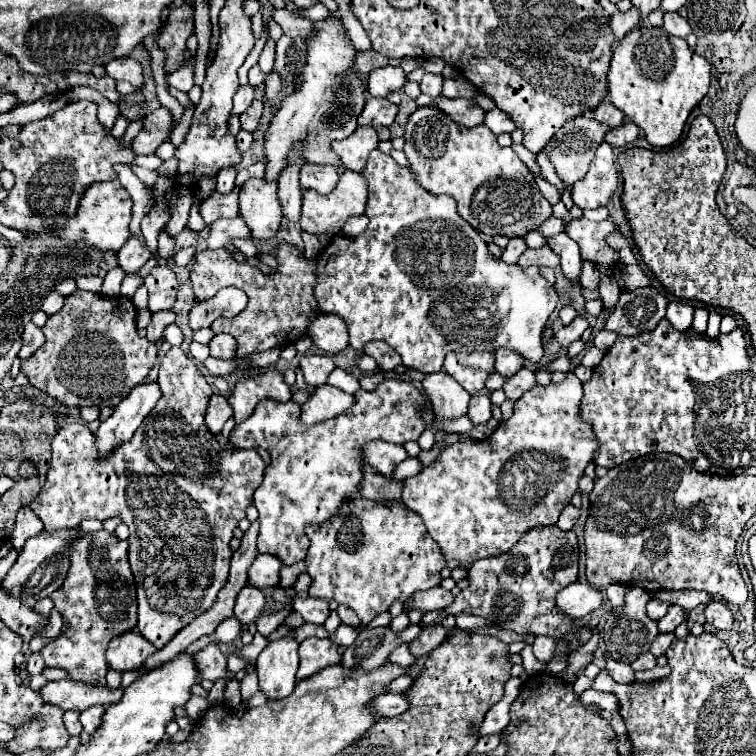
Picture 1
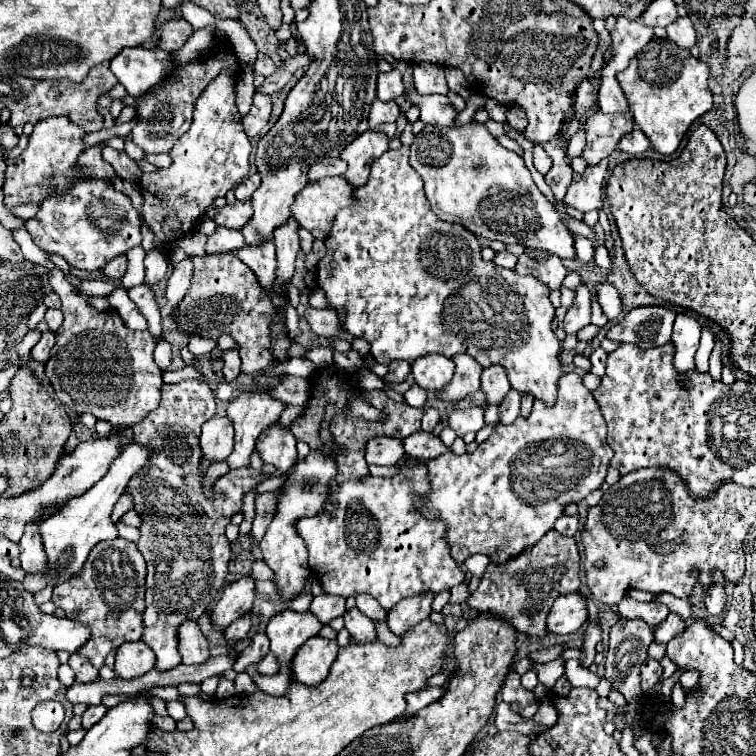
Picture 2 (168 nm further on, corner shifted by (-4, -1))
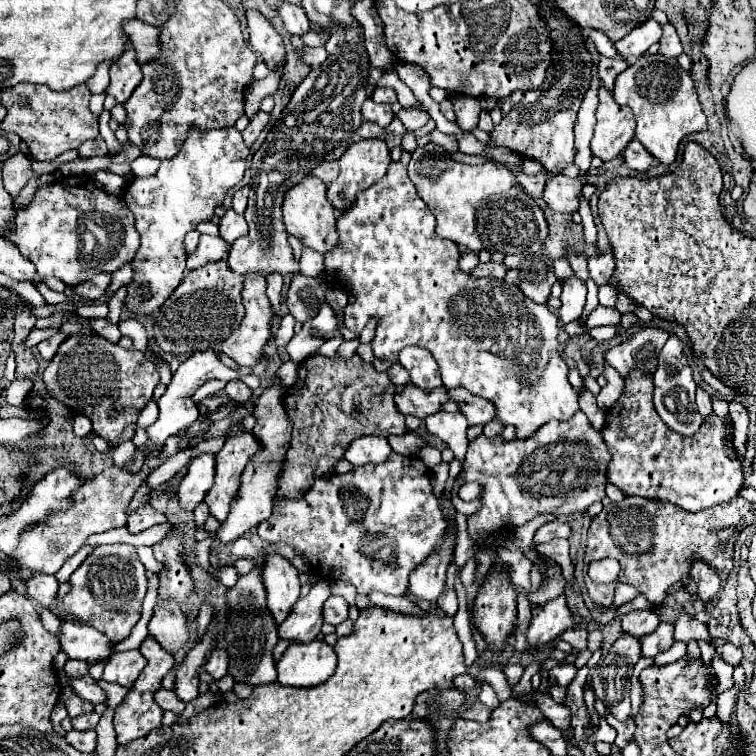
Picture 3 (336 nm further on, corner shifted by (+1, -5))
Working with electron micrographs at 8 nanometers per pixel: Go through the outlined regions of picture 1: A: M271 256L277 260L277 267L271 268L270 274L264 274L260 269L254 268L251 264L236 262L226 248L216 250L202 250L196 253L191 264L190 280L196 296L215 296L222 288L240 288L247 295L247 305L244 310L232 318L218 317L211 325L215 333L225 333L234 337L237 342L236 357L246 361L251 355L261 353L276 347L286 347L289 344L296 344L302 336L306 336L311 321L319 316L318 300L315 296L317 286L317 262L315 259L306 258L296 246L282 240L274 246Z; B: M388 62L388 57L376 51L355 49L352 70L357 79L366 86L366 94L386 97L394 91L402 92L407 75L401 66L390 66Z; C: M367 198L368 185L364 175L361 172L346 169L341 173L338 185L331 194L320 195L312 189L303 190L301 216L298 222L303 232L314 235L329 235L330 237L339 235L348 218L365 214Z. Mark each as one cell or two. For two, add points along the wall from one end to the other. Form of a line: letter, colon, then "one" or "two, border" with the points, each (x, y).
A: one
B: two, border (388, 65), (377, 67), (367, 77), (365, 85)
C: one

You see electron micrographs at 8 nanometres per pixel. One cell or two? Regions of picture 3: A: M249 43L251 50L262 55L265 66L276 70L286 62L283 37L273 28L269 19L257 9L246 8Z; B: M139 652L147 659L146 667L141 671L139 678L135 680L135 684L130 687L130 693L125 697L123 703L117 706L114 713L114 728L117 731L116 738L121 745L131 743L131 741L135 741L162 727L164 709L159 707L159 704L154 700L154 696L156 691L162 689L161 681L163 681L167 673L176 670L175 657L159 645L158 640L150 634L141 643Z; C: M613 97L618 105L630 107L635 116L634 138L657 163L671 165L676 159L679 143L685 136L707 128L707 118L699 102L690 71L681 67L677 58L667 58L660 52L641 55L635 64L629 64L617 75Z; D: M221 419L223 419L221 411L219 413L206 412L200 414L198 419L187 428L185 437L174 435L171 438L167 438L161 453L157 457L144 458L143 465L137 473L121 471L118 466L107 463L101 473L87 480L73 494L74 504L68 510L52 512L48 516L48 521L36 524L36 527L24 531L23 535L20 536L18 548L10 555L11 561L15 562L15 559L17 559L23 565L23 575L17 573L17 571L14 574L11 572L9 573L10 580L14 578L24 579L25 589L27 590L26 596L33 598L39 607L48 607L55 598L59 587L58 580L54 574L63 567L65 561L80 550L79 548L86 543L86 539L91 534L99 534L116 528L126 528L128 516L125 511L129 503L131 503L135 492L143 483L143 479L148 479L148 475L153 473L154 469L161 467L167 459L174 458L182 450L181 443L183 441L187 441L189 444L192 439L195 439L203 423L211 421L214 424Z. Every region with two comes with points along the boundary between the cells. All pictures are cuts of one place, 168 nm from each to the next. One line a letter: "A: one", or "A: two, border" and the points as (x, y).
A: one
B: one
C: one
D: two, border (53, 574), (34, 571), (24, 579)

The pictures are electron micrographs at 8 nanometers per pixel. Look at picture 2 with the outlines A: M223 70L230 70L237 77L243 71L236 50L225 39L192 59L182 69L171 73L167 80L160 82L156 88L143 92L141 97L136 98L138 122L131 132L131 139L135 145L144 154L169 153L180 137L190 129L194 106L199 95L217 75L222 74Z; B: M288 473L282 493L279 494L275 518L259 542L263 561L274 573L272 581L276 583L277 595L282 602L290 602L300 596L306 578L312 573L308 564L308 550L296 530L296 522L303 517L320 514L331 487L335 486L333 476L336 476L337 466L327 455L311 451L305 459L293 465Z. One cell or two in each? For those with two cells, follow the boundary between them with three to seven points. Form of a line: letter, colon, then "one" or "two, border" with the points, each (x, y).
A: one
B: one

